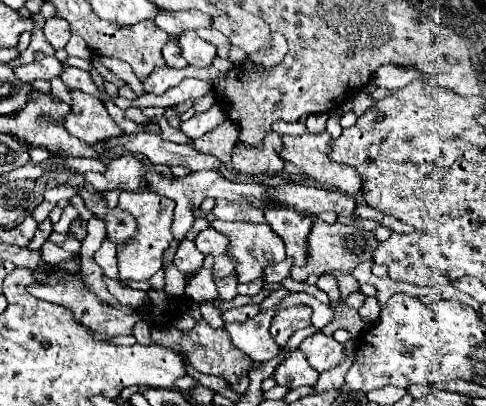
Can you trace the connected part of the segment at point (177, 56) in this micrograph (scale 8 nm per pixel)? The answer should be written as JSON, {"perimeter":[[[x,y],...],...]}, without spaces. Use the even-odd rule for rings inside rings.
{"perimeter":[[[172,40],[162,48],[162,54],[164,54],[164,60],[170,68],[186,68],[188,66],[188,62],[182,58],[182,52],[180,52],[178,44],[172,42]]]}

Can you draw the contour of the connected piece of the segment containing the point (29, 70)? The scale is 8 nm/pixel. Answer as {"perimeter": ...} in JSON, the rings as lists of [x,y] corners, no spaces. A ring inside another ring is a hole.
{"perimeter":[[[46,56],[38,62],[28,64],[28,66],[18,66],[18,68],[14,68],[14,72],[22,82],[52,80],[62,74],[62,64],[56,60],[56,56]]]}

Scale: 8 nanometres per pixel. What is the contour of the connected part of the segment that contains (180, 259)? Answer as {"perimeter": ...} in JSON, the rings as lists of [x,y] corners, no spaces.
{"perimeter":[[[182,240],[176,250],[176,256],[174,256],[174,266],[184,274],[192,274],[192,272],[200,270],[202,262],[204,262],[204,256],[196,248],[196,244],[190,240]]]}

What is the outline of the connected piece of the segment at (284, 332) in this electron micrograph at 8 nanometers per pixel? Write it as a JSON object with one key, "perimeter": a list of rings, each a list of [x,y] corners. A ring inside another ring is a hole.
{"perimeter":[[[292,306],[286,310],[280,310],[270,326],[270,336],[274,338],[274,342],[284,348],[286,340],[292,336],[292,332],[310,326],[310,316],[312,316],[312,308],[310,306]]]}

